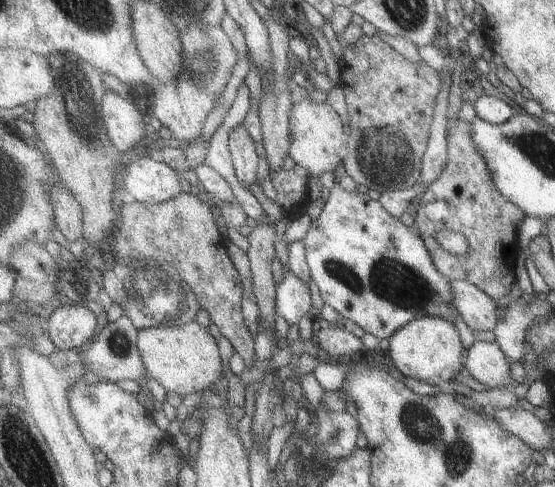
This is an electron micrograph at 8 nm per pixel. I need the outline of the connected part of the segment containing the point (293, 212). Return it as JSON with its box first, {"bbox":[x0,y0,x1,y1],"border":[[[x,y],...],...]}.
{"bbox":[271,165,312,221],"border":[[[296,165],[271,170],[272,184],[277,192],[273,202],[280,206],[292,221],[308,214],[312,202],[308,192],[308,172],[306,168]]]}

